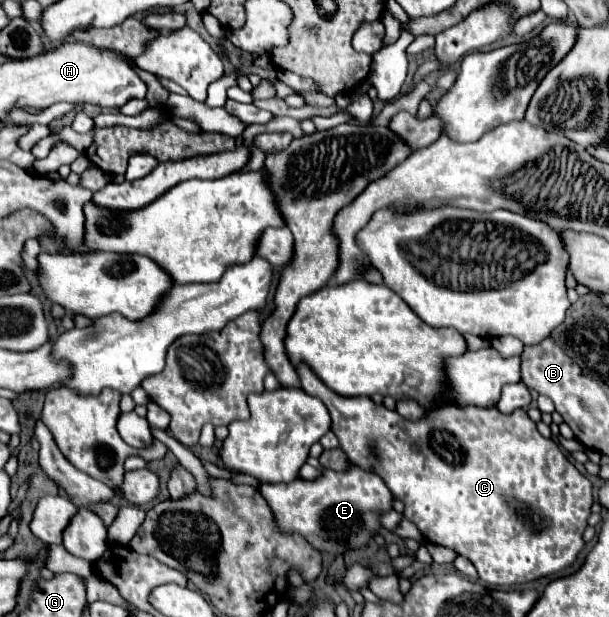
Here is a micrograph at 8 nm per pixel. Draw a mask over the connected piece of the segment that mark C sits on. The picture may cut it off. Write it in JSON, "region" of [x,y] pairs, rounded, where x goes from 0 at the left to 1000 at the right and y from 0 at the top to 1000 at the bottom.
{"region":[[[491,588],[491,595],[484,595],[488,608],[491,608],[491,618],[494,618],[494,630],[504,637],[504,640],[514,640],[521,647],[527,647],[534,653],[534,660],[540,663],[544,669],[544,679],[547,679],[547,689],[544,689],[544,699],[553,705],[557,712],[557,724],[567,731],[567,737],[573,741],[573,747],[599,763],[612,763],[619,767],[626,776],[632,776],[632,786],[639,789],[639,796],[645,799],[645,809],[655,809],[662,818],[665,818],[665,828],[662,835],[678,844],[685,851],[685,857],[695,864],[695,870],[714,883],[724,883],[724,887],[734,887],[741,893],[747,893],[750,900],[770,906],[780,919],[783,919],[783,929],[787,935],[796,942],[796,945],[806,945],[806,948],[856,948],[856,945],[865,945],[865,942],[878,942],[885,935],[898,935],[905,929],[915,929],[928,919],[934,919],[947,896],[957,890],[957,861],[964,854],[964,841],[970,835],[970,815],[974,815],[974,802],[970,802],[970,783],[967,776],[951,767],[944,760],[944,754],[921,734],[918,721],[908,715],[908,712],[895,712],[878,686],[865,676],[865,669],[859,663],[849,663],[836,673],[816,666],[813,660],[810,663],[783,663],[783,660],[770,660],[770,663],[750,663],[750,660],[724,660],[721,666],[714,663],[711,673],[698,673],[695,679],[688,682],[668,682],[662,679],[652,666],[642,666],[635,663],[632,656],[619,656],[609,650],[609,643],[563,643],[544,630],[537,630],[537,624],[530,624],[530,618],[501,592],[501,588]]]}

